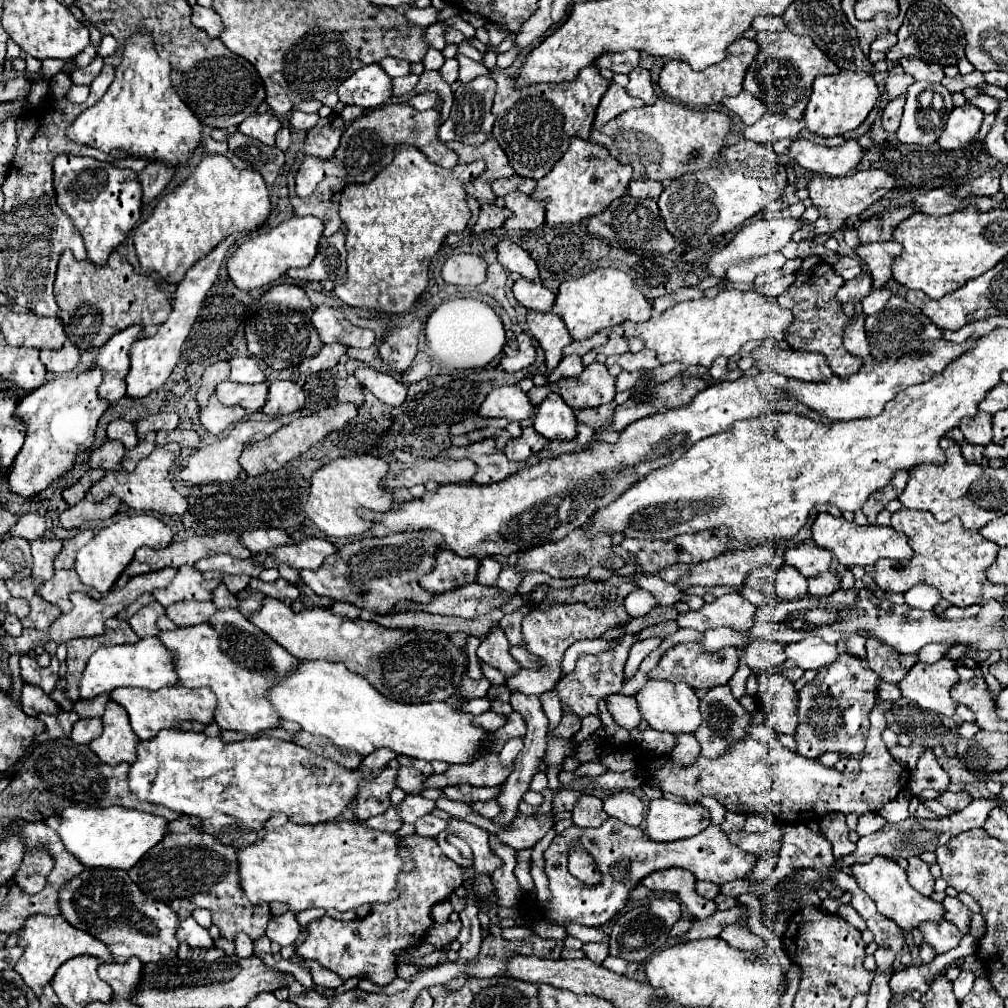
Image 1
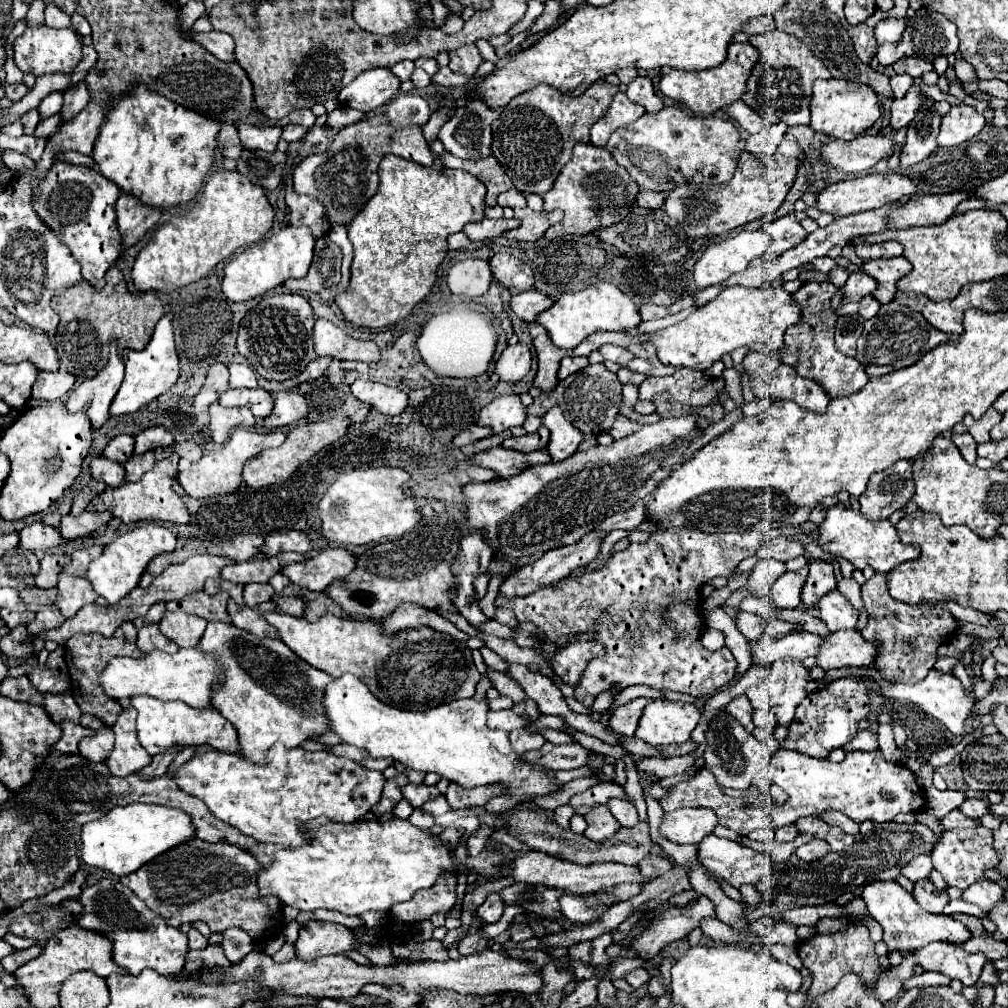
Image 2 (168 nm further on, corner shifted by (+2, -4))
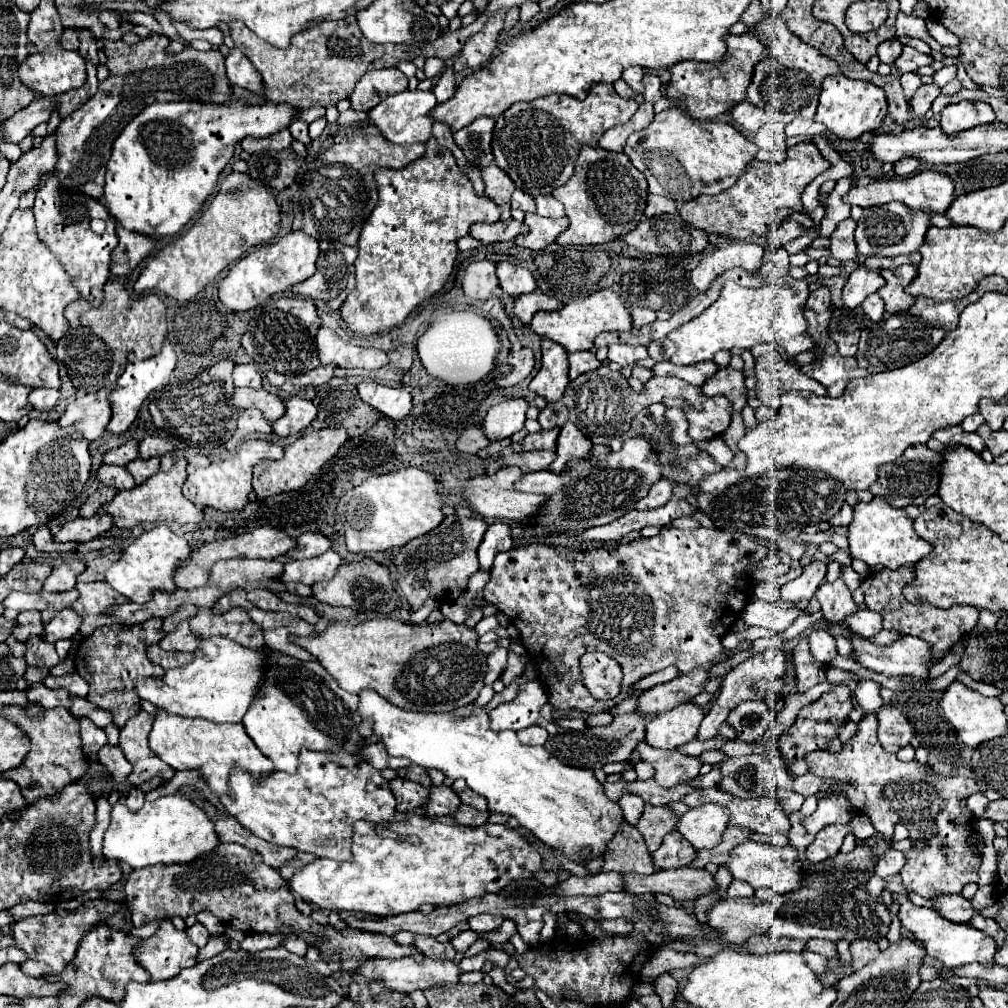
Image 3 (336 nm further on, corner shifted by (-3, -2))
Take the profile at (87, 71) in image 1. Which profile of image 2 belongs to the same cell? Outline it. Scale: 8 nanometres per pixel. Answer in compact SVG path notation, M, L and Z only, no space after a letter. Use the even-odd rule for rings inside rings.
M85 79L79 81L77 85L69 87L65 91L65 103L63 103L63 109L61 109L61 115L63 115L63 123L69 121L69 117L73 117L73 113L79 113L87 101L89 101L89 89L85 85Z

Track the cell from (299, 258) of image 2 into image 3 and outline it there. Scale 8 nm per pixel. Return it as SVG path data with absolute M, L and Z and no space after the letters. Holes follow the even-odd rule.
M292 231L278 243L256 247L248 257L238 259L218 285L218 297L230 311L250 311L276 293L290 291L296 283L306 281L316 271L318 241L304 231Z

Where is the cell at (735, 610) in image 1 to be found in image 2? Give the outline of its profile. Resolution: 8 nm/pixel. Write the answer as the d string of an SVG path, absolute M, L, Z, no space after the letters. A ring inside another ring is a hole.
M737 611L735 615L735 625L737 629L749 639L749 641L757 641L767 625L765 619L761 619L759 615L753 615L753 613L745 613L745 611Z

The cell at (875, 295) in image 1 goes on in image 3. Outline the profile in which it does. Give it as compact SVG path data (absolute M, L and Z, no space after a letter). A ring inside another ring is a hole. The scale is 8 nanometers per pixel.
M878 293L868 295L868 299L862 303L862 309L866 311L866 315L872 321L880 321L882 315L884 315L884 301L882 301L882 297Z

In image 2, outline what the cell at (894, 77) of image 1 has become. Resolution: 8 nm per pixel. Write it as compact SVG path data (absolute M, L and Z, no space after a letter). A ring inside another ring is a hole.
M893 75L891 77L891 89L893 89L893 99L901 99L909 87L913 85L913 77L909 75Z

